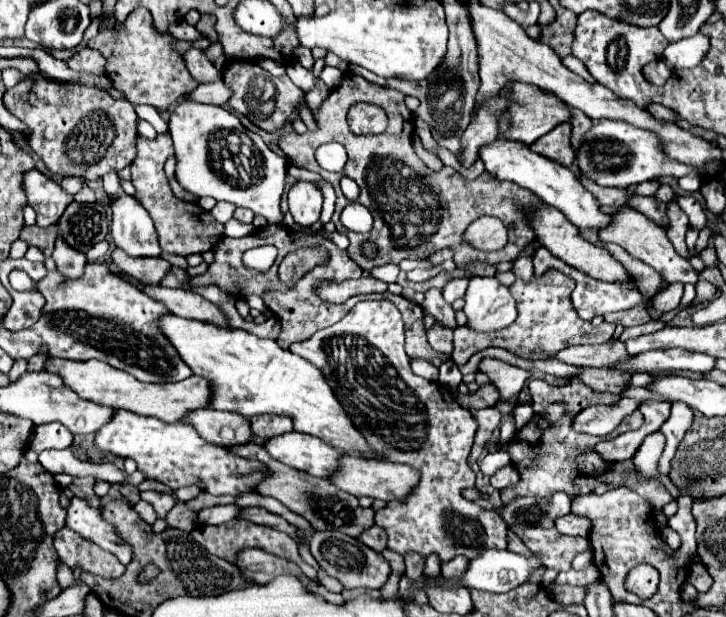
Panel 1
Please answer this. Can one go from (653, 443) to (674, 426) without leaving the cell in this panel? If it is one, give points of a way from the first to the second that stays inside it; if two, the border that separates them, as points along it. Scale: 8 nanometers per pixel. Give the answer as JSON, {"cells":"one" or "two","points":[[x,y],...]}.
{"cells":"two","points":[[659,431],[665,436],[665,448],[662,457],[659,459],[659,469],[661,470],[662,474],[668,475]]}

